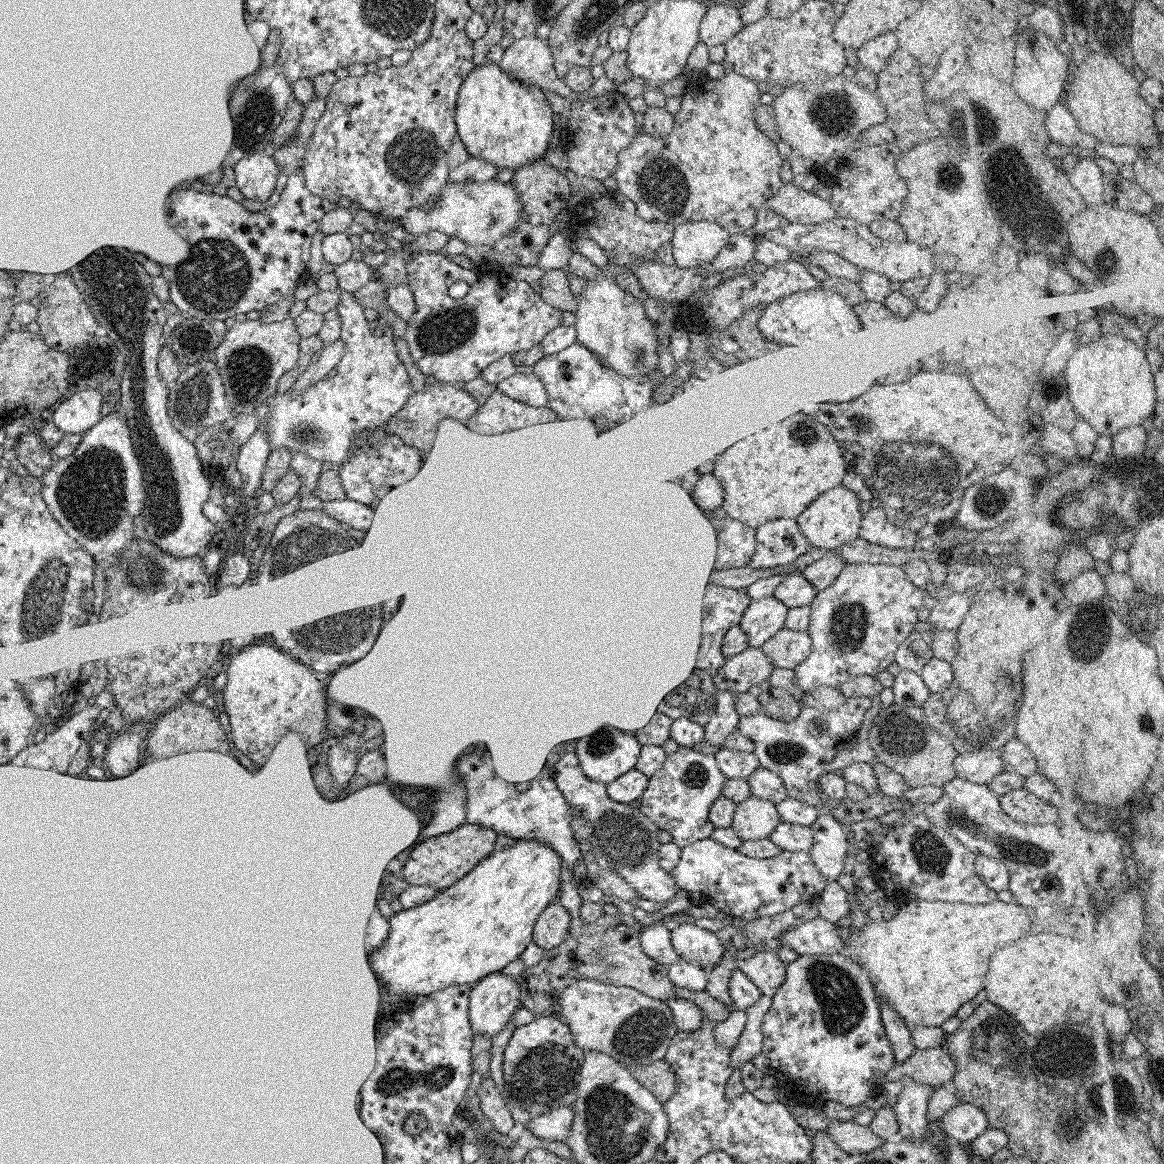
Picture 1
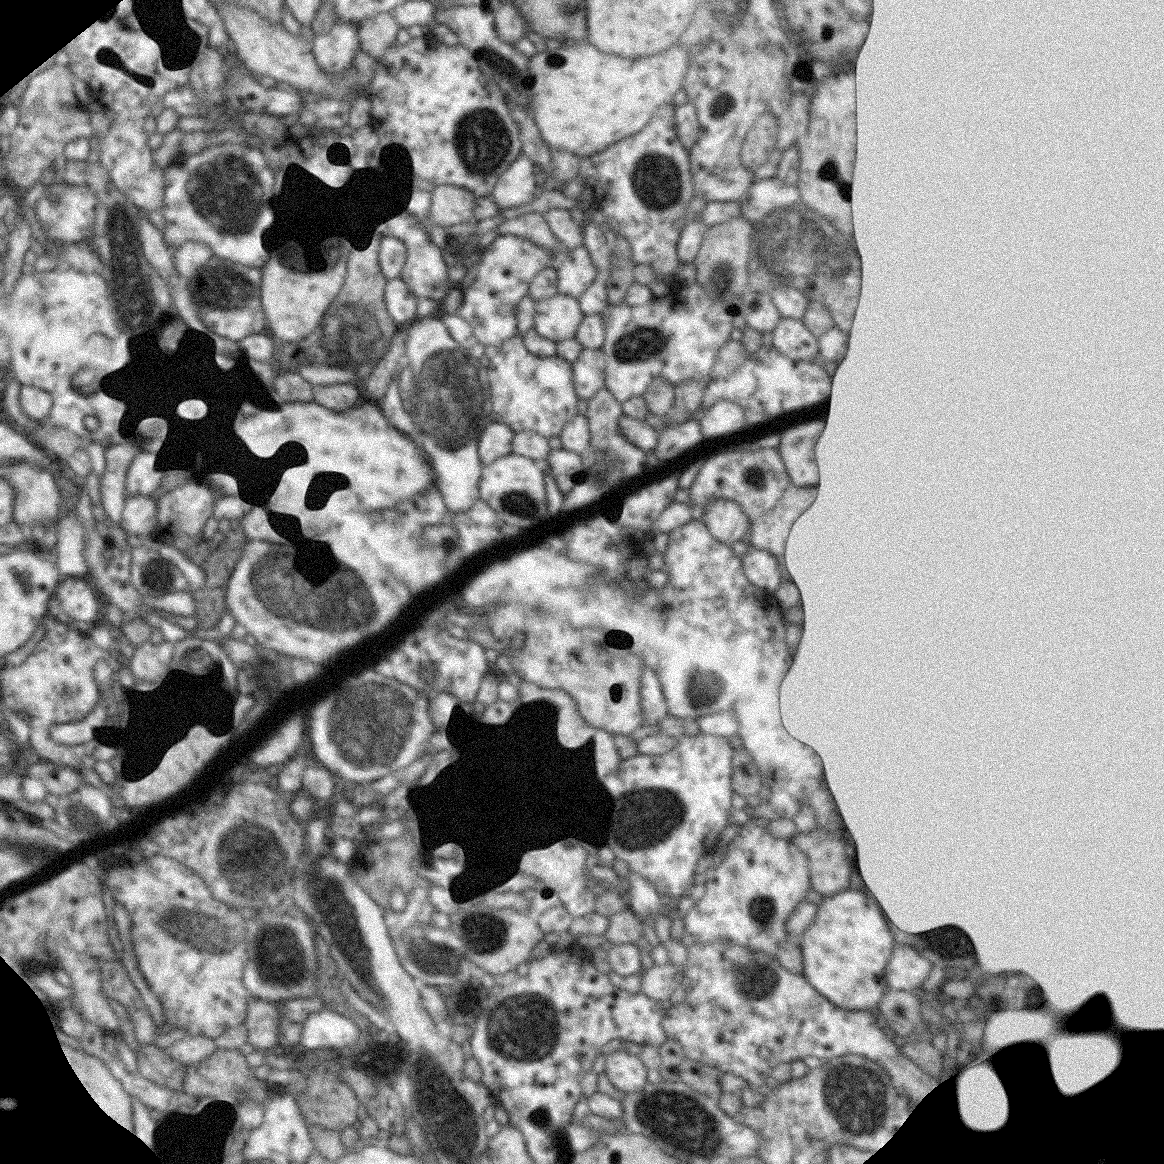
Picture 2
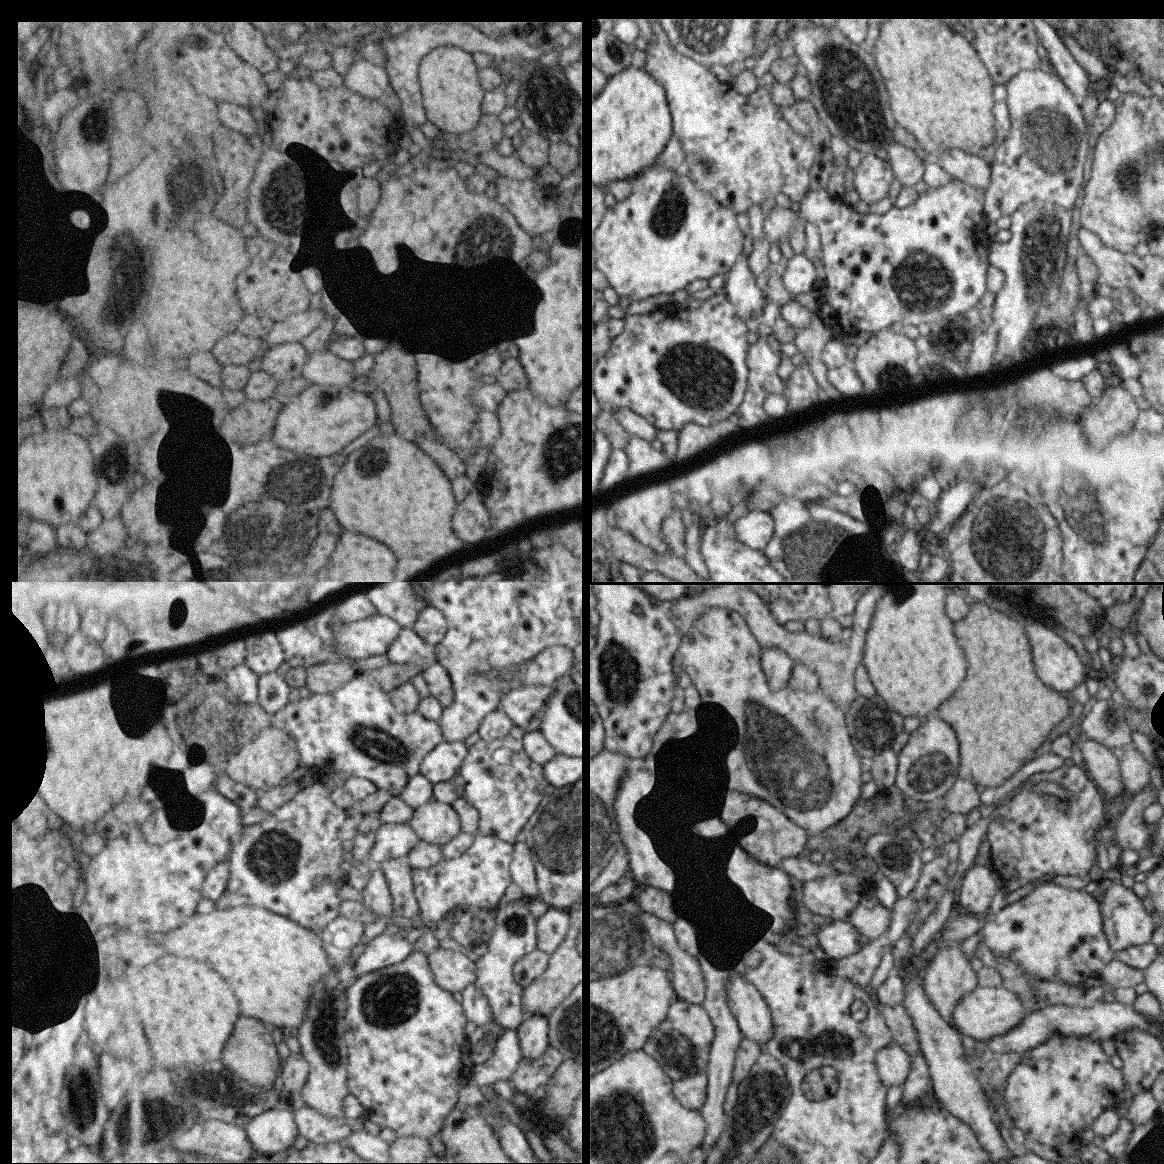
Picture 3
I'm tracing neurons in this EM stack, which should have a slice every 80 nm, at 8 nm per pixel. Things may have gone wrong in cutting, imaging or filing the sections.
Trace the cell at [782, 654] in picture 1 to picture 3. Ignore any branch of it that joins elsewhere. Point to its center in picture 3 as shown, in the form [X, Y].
[373, 637]

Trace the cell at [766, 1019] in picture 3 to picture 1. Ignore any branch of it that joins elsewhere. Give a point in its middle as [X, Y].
[494, 1001]

